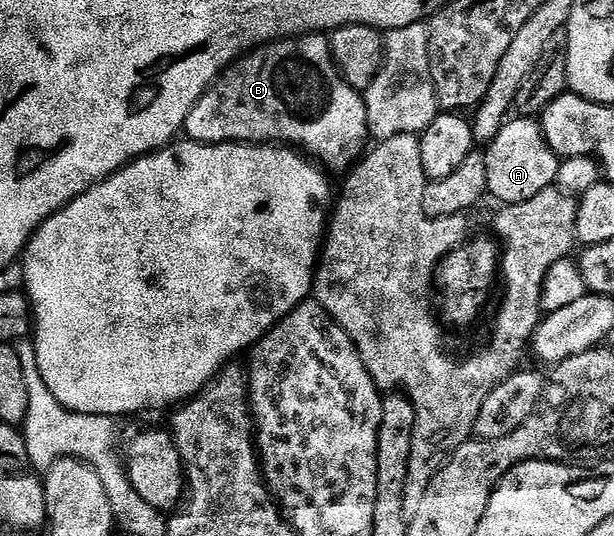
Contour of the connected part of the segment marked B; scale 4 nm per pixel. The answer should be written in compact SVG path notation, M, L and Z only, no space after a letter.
M306 34L263 44L234 60L201 95L199 102L195 102L183 132L188 139L201 144L284 142L306 153L314 152L309 153L314 157L337 160L356 150L361 131L364 133L368 126L369 111L364 95L351 87L338 72L328 39L321 34Z

